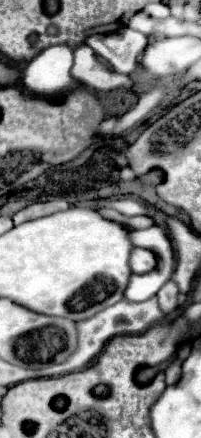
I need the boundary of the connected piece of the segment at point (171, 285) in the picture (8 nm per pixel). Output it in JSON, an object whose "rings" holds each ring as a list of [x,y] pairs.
{"rings":[[[168,280],[160,290],[158,290],[158,302],[160,308],[164,310],[164,314],[170,314],[178,308],[178,286],[174,280]]]}

